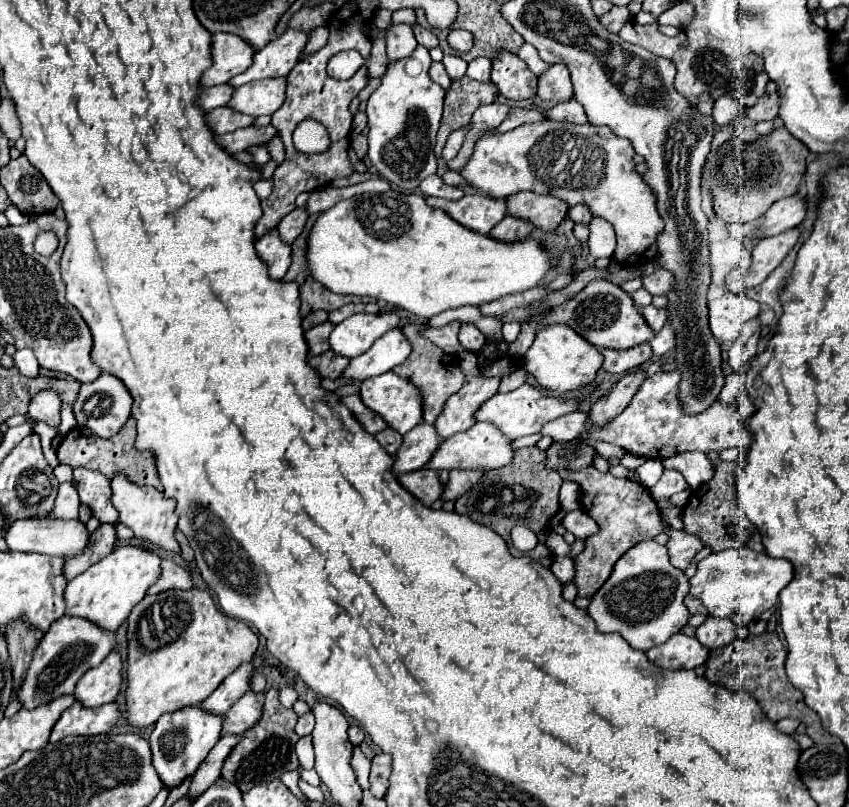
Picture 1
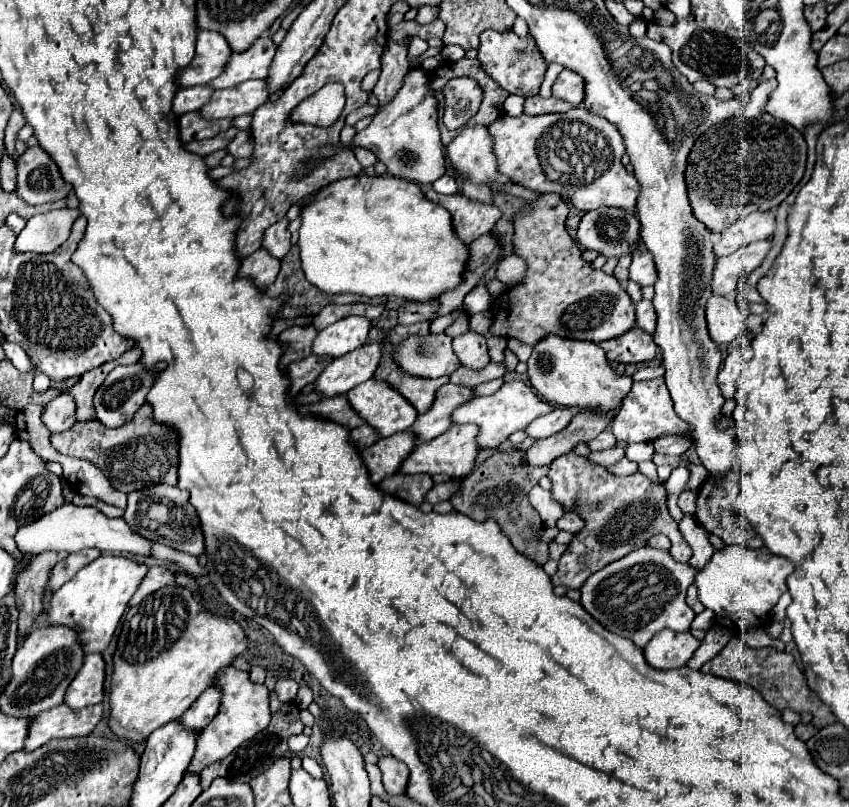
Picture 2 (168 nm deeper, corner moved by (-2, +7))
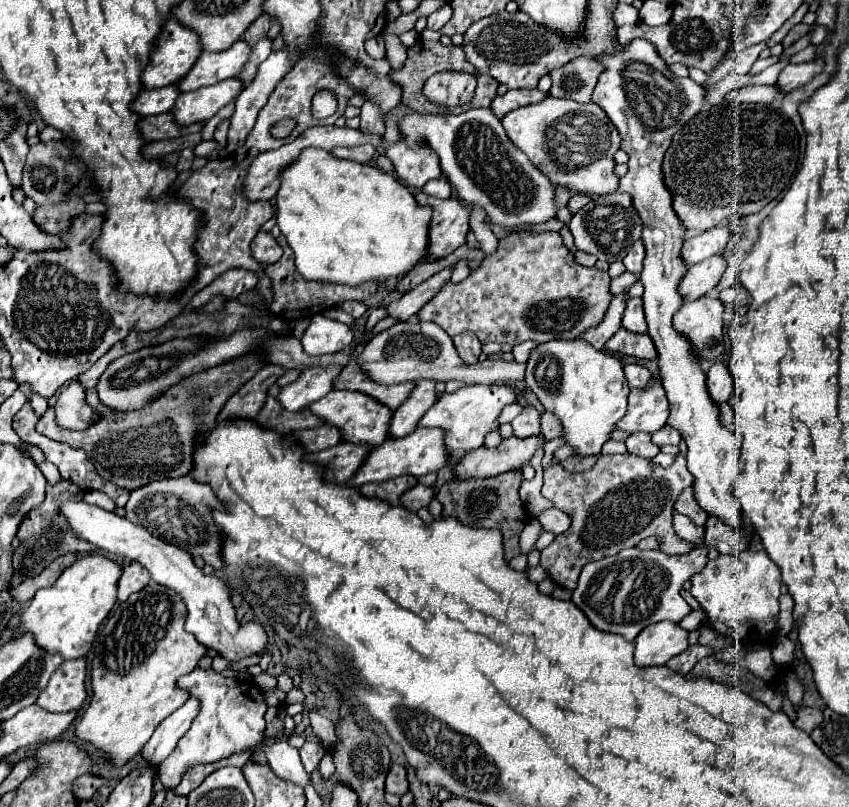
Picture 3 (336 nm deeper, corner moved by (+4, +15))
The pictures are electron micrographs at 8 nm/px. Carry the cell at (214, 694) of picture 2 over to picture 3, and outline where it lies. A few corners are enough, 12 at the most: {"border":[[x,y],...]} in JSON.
{"border":[[190,697],[156,727],[142,749],[154,765],[172,753],[190,729],[200,701]]}

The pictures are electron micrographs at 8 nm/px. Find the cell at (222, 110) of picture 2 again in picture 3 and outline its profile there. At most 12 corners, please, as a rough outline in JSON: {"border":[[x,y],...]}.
{"border":[[244,81],[180,93],[172,113],[180,125],[210,121],[240,95]]}

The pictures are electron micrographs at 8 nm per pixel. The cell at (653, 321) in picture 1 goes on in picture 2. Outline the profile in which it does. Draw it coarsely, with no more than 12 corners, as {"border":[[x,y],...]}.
{"border":[[652,301],[636,303],[636,327],[650,335],[656,331]]}

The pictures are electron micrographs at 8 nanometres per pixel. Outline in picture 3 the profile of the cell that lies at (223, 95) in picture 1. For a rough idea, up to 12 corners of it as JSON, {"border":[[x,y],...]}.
{"border":[[178,85],[146,89],[132,109],[142,117],[172,109]]}

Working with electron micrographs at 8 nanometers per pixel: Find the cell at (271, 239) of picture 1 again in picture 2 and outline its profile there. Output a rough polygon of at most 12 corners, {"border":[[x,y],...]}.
{"border":[[264,249],[246,257],[238,277],[252,279],[264,291],[280,271]]}

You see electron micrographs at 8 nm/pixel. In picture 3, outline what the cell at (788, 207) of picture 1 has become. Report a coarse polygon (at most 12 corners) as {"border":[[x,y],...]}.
{"border":[[730,223],[684,241],[682,257],[696,265],[724,253]]}

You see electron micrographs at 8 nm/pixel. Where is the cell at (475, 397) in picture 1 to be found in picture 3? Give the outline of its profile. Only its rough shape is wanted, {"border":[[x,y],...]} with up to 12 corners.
{"border":[[418,381],[394,411],[390,437],[410,435],[436,399],[436,381]]}

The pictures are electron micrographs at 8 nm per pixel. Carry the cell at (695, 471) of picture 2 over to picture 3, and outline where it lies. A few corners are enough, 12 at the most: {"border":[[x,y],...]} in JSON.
{"border":[[602,455],[584,473],[556,459],[542,495],[572,525],[540,565],[574,589],[582,567],[644,537],[684,555],[672,529],[686,463]]}

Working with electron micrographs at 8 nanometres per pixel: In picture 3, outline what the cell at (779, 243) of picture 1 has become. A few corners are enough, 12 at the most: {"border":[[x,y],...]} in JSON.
{"border":[[714,255],[692,265],[680,285],[686,301],[712,291],[726,259]]}

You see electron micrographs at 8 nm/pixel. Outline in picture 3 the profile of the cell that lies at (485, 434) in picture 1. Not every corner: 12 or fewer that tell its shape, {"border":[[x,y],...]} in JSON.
{"border":[[436,427],[388,437],[348,485],[422,477],[450,459]]}

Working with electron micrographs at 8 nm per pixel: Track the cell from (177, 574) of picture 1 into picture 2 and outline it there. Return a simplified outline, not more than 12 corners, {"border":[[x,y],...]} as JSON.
{"border":[[150,567],[130,605],[170,585],[174,575],[166,567]]}

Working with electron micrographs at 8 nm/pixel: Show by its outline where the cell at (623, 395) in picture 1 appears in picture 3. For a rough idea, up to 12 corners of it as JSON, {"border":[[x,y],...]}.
{"border":[[544,435],[470,451],[458,477],[490,477],[530,463]]}

